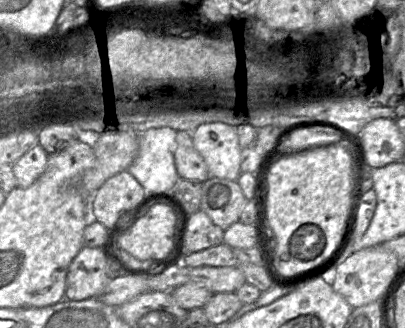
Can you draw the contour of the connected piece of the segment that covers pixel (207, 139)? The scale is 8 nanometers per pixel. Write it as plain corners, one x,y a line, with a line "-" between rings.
222,122
200,125
192,135
210,177
237,180
241,174
241,147
236,128

